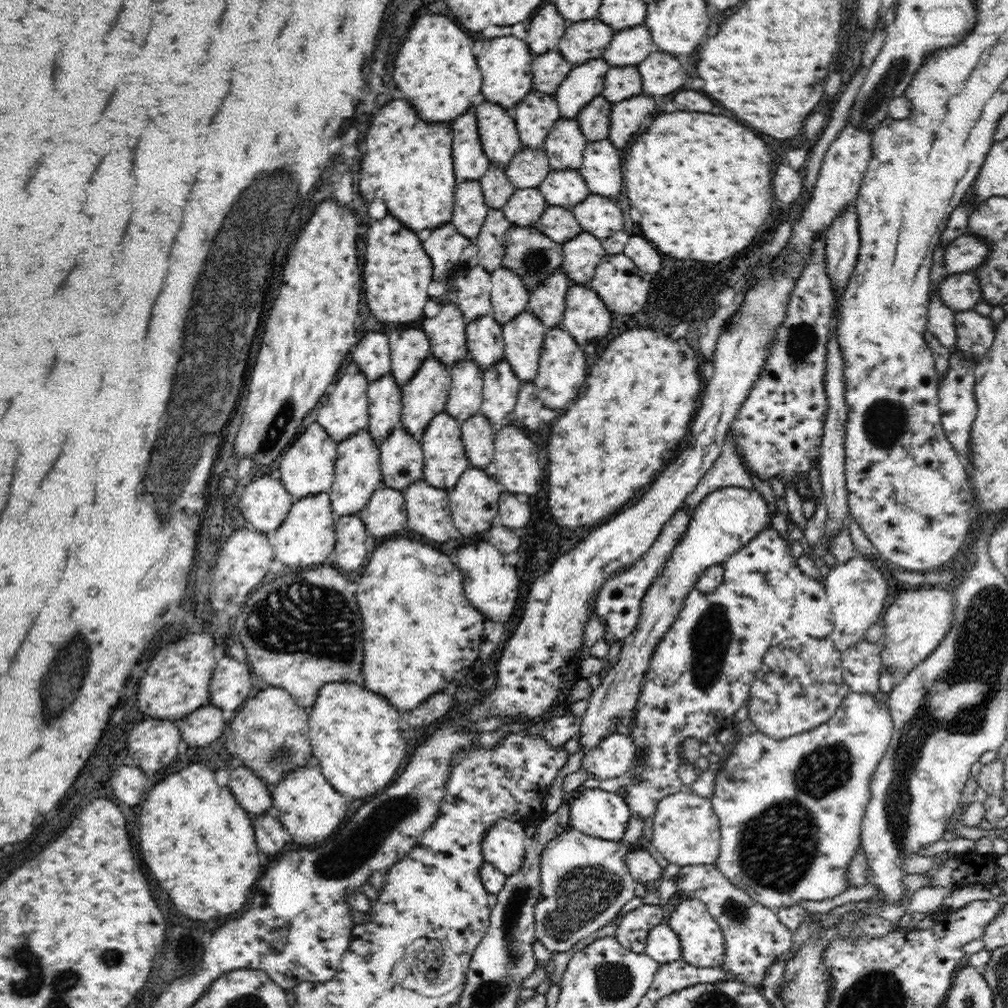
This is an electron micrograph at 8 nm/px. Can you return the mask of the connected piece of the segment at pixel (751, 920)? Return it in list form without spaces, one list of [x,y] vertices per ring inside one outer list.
[[[714,864],[684,866],[674,881],[689,899],[700,900],[719,924],[725,944],[719,969],[727,972],[730,981],[760,989],[770,966],[790,952],[794,931],[780,922],[776,910],[754,901],[744,889],[730,882]]]

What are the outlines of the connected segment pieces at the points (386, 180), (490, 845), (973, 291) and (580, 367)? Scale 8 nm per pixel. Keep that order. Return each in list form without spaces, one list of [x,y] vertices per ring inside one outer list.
[[[406,98],[390,100],[372,118],[366,134],[366,152],[360,170],[360,196],[371,202],[374,198],[386,201],[388,212],[402,220],[404,225],[420,233],[425,228],[438,228],[451,221],[454,208],[454,194],[458,183],[454,173],[452,157],[452,125],[450,121],[426,121],[418,115]]]
[[[510,819],[496,820],[484,834],[482,854],[484,860],[493,864],[506,876],[518,872],[530,845],[525,824]]]
[[[973,271],[943,278],[938,285],[938,299],[954,312],[982,308],[982,295]]]
[[[556,325],[547,329],[540,354],[537,375],[533,380],[538,387],[538,398],[548,408],[564,408],[578,398],[586,380],[586,352],[568,330]]]

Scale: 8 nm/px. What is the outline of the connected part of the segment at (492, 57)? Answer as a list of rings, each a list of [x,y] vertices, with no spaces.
[[[512,34],[485,38],[483,47],[477,55],[477,65],[482,73],[482,95],[487,101],[500,104],[509,110],[522,97],[533,89],[532,62],[534,54],[530,51],[530,45],[518,36]]]

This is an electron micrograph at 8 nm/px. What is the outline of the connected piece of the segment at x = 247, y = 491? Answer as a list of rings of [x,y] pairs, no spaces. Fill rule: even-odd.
[[[264,473],[246,484],[239,507],[241,514],[256,530],[269,533],[282,524],[295,499],[284,487],[282,479]]]

